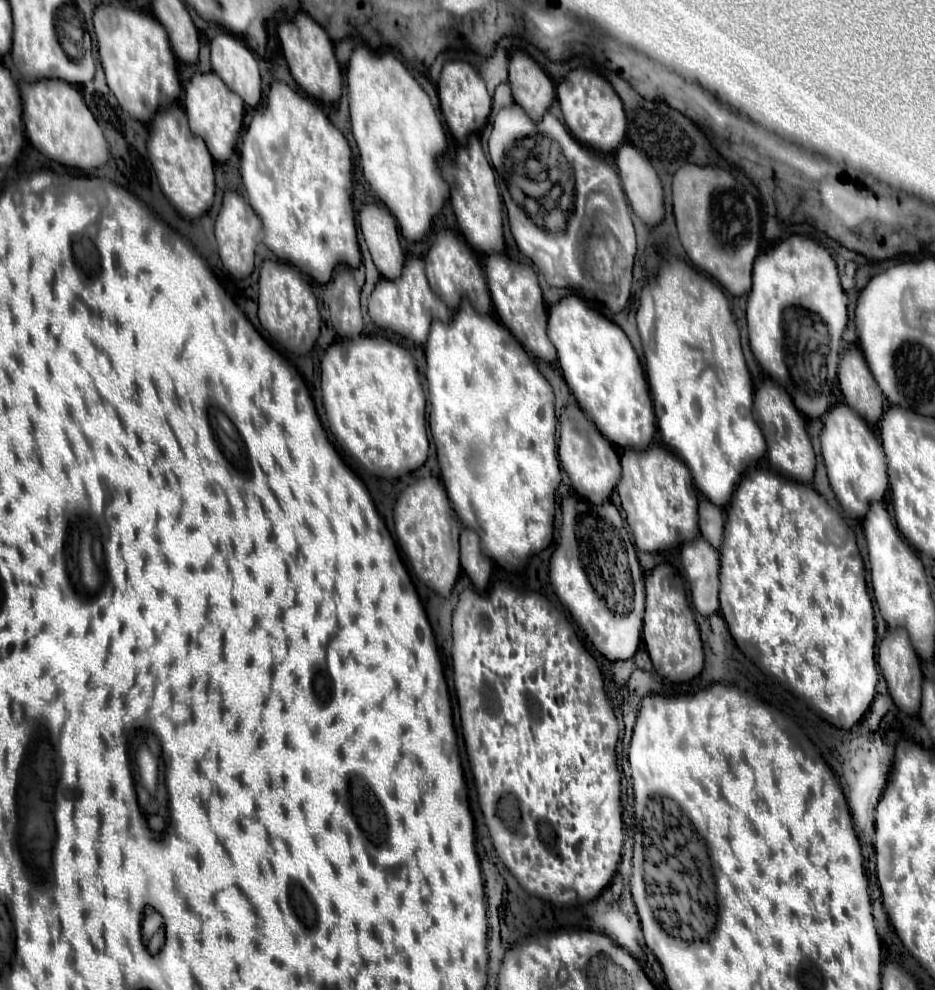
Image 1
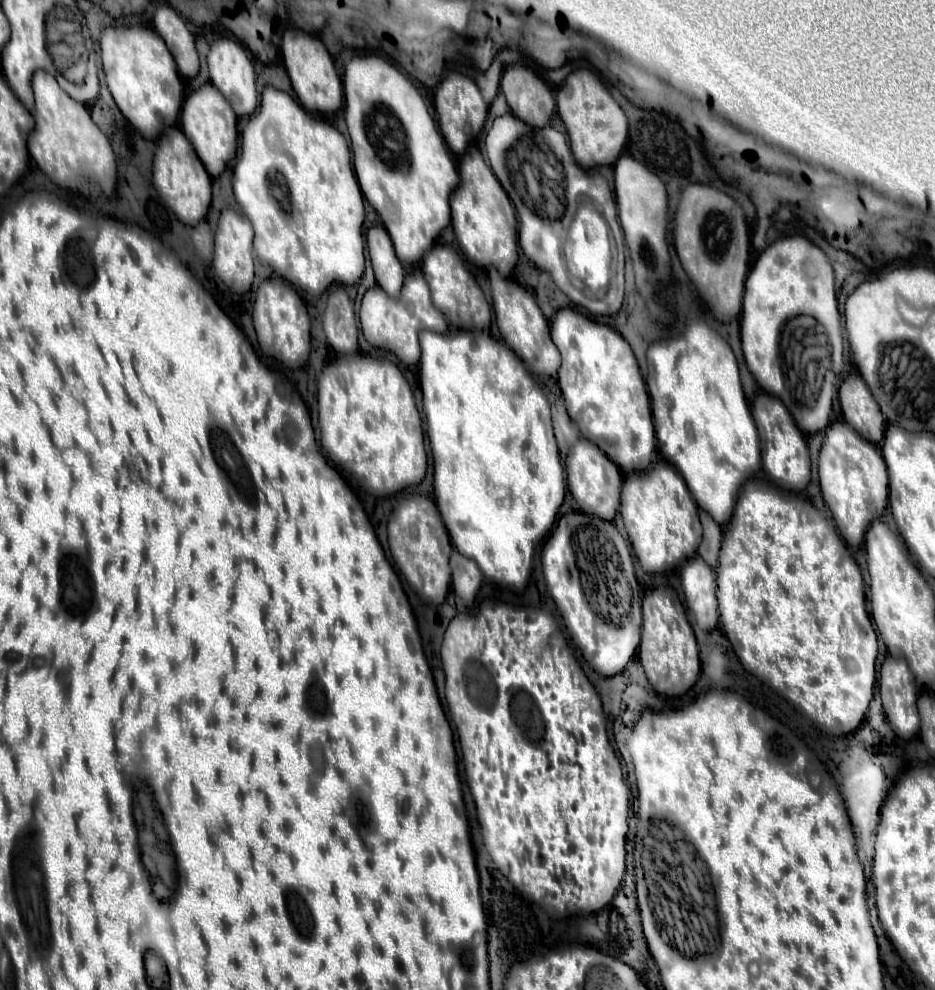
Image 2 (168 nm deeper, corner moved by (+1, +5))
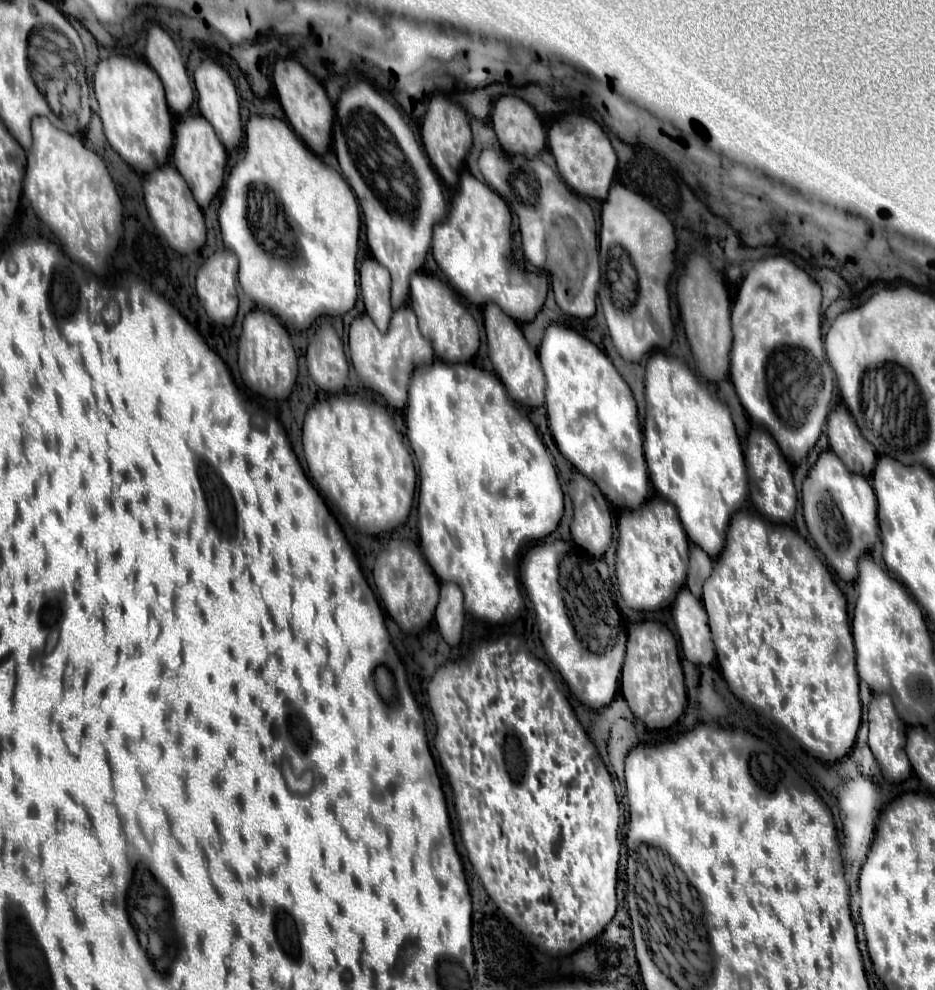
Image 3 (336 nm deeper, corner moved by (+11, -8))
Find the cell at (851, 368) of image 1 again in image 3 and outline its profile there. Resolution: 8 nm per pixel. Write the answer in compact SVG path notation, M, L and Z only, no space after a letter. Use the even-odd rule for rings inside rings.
M839 404L829 414L827 426L829 450L837 454L837 458L847 466L847 470L869 478L877 462L875 448L863 438L863 434L855 426L855 420L843 404Z

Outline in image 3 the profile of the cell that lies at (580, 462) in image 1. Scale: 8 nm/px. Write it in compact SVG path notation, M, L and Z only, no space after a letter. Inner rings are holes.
M577 470L573 472L571 536L577 546L595 558L603 558L613 536L609 502L599 488Z

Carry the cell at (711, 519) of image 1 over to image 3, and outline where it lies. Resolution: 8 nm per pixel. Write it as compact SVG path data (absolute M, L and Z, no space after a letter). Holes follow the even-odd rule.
M691 546L689 552L689 574L687 574L687 588L693 592L693 596L701 598L701 586L711 574L711 558L699 550L699 546Z

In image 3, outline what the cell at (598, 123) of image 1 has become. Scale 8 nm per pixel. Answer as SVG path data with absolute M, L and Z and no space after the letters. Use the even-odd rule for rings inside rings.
M571 114L555 122L549 128L549 150L555 156L561 178L567 182L571 190L575 190L581 196L597 198L603 202L607 200L607 192L617 168L617 156L607 134L595 120L591 120L589 116Z

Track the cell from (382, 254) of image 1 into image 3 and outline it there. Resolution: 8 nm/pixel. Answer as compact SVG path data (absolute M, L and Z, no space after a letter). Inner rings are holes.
M373 258L363 260L359 268L359 282L361 294L365 302L365 312L371 316L375 326L385 332L391 318L391 302L389 302L389 284L391 278L385 266L379 266Z

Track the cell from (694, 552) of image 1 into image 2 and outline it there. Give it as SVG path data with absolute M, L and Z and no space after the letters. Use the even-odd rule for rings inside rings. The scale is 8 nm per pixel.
M693 557L681 567L681 583L687 607L695 613L699 627L705 631L717 627L717 573L703 559Z

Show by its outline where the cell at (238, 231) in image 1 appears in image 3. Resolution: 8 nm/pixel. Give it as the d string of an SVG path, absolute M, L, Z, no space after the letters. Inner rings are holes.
M229 250L215 252L197 272L197 296L207 316L223 326L233 326L237 316L237 262Z

